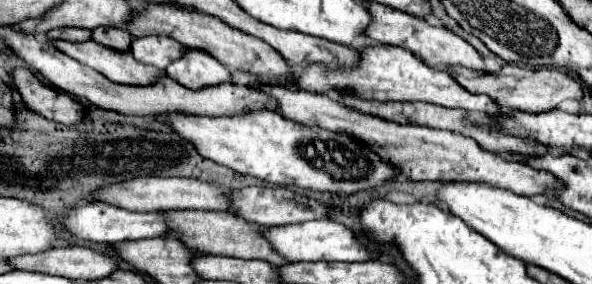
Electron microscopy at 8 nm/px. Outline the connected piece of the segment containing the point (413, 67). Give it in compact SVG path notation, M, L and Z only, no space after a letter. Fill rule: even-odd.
M367 46L361 50L361 62L351 70L329 70L321 64L311 64L305 68L301 76L297 76L297 88L309 92L329 94L331 90L349 90L359 92L359 96L367 96L369 100L421 100L431 102L445 108L463 108L467 112L475 112L481 116L503 116L501 106L485 96L485 94L471 94L467 92L449 70L437 70L427 66L421 58L411 54L405 48L397 46Z

